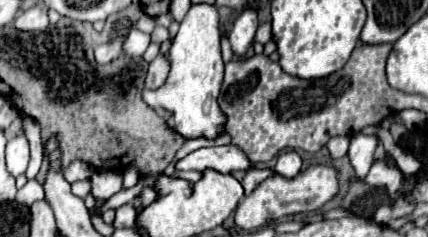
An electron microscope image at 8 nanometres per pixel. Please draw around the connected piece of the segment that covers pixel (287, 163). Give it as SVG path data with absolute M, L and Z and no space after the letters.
M294 150L282 152L276 160L276 166L274 166L274 170L286 178L294 178L300 172L300 168L302 168L302 160Z

